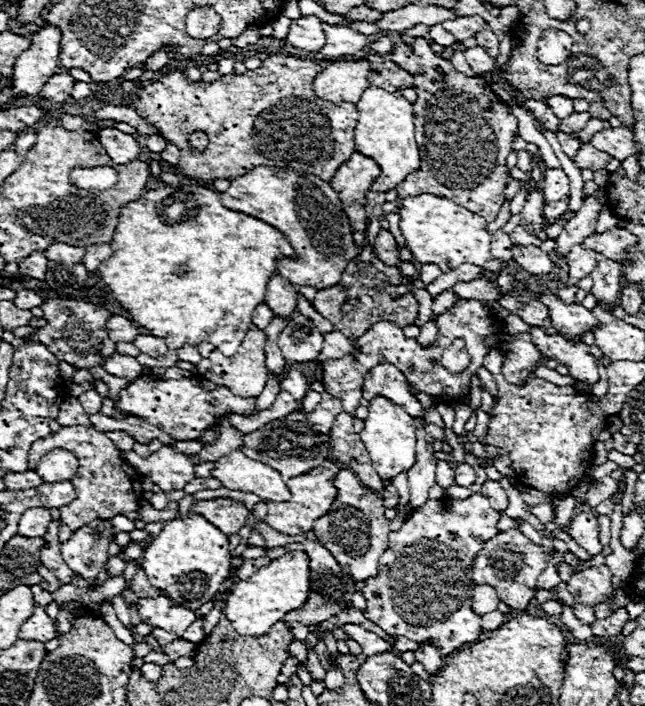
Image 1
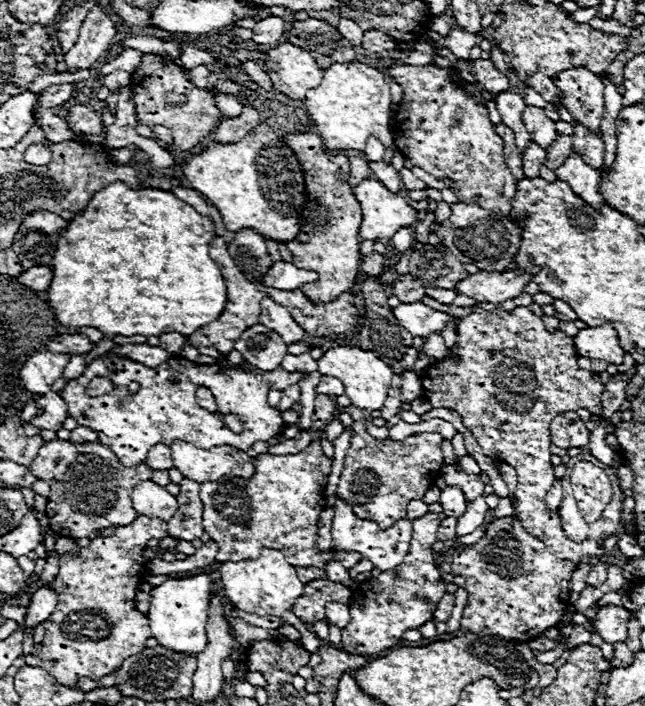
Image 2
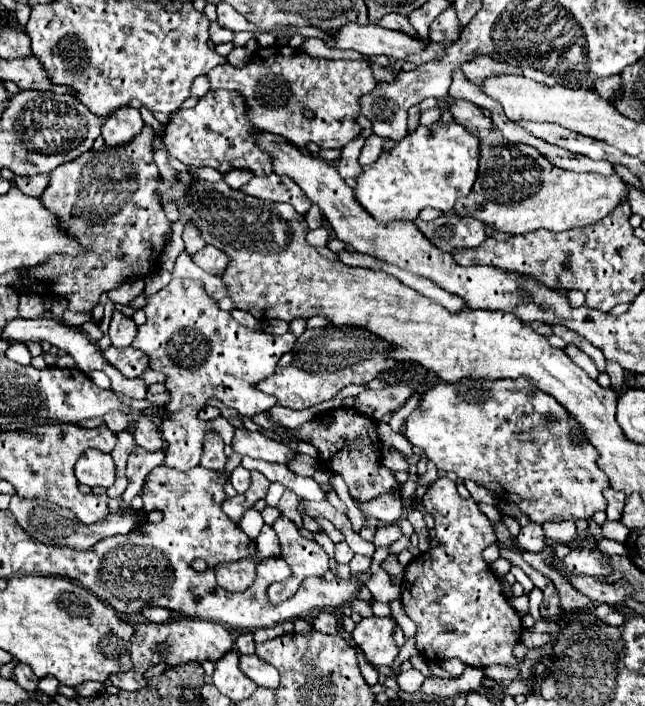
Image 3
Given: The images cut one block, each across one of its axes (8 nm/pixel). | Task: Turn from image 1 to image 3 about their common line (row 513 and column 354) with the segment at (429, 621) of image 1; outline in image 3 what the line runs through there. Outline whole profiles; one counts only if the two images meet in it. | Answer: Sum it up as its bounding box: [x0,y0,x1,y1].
[292,408,400,500]

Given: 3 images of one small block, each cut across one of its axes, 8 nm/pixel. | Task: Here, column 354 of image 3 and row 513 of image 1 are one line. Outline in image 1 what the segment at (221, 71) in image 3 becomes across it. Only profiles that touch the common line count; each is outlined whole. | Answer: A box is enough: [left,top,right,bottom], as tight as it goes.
[28,426,142,530]

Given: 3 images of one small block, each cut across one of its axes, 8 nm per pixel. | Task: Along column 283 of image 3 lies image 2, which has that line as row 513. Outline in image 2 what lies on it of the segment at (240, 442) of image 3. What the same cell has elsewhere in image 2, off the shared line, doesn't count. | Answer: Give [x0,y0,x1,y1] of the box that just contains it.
[440,486,466,518]

